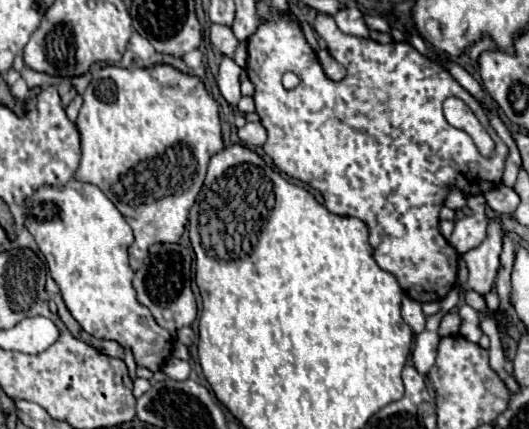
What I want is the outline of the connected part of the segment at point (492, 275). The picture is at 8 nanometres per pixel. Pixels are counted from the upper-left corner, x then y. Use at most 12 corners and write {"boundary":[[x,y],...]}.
{"boundary":[[489,220],[487,236],[461,256],[467,284],[479,294],[493,288],[503,238],[501,222]]}

